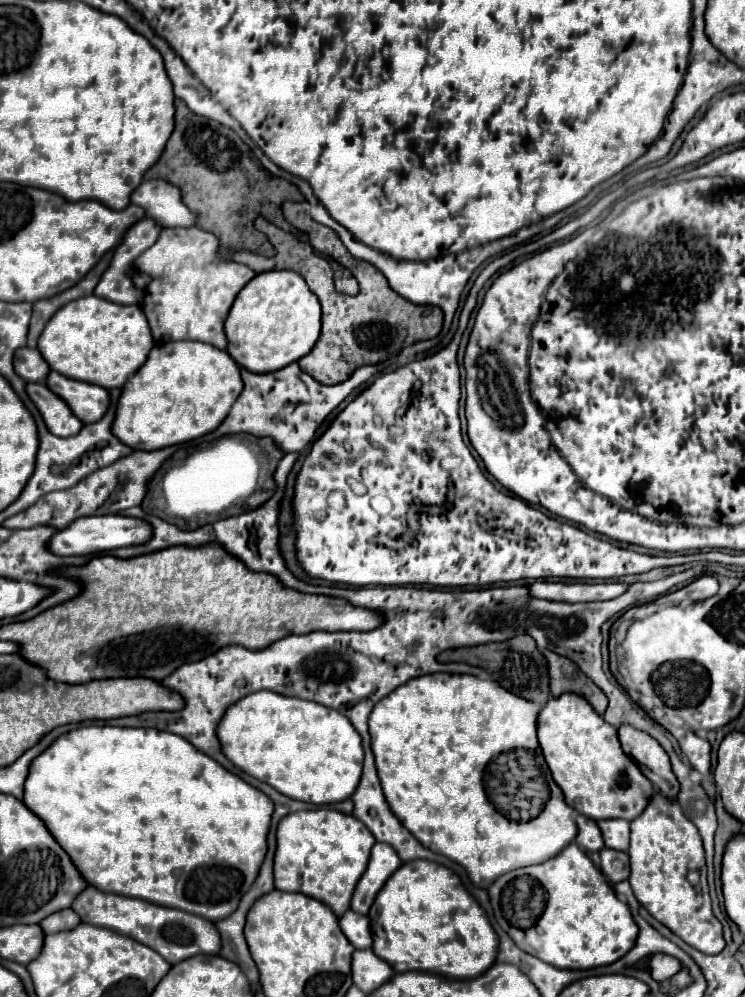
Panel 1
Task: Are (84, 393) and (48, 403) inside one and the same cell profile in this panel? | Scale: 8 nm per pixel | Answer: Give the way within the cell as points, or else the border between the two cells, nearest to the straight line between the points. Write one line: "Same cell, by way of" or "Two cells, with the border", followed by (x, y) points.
Two cells, with the border (44, 383), (56, 396), (59, 396), (59, 399), (63, 400), (63, 403), (67, 404), (68, 408), (71, 408), (74, 416), (81, 420), (83, 425)

